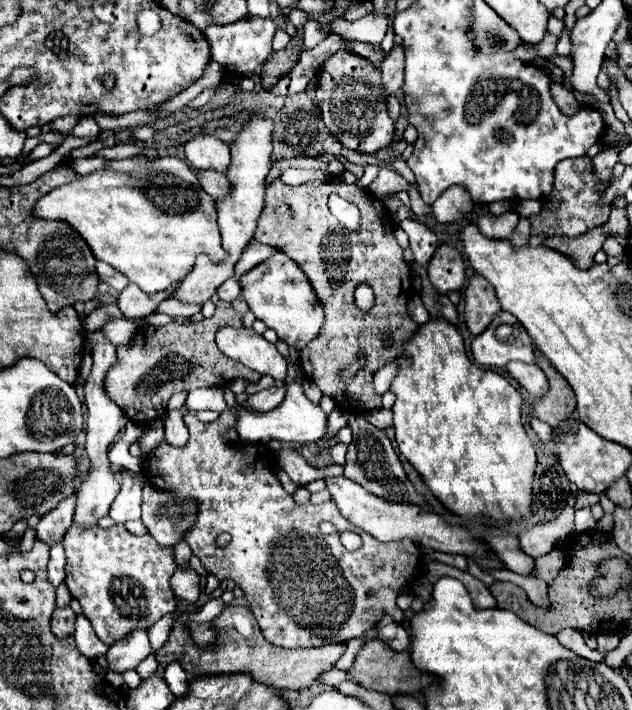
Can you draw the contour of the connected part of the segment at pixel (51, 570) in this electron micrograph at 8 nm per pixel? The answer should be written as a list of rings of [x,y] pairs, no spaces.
[[[54,541],[54,545],[50,547],[50,563],[48,563],[48,579],[54,587],[64,581],[64,565],[66,565],[66,553],[62,541]]]

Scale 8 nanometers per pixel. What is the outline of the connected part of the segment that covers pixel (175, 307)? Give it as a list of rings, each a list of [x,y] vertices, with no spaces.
[[[165,299],[159,304],[155,313],[164,313],[174,317],[190,317],[199,313],[201,308],[202,305],[180,303],[176,299]]]

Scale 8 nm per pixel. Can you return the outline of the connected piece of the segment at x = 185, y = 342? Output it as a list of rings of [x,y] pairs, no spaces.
[[[218,301],[216,303],[216,311],[210,319],[202,319],[198,323],[192,325],[178,325],[176,321],[164,325],[164,327],[140,327],[138,333],[134,335],[132,343],[128,347],[118,347],[118,361],[114,363],[112,371],[108,371],[108,379],[104,381],[104,387],[108,387],[108,395],[112,395],[112,399],[116,399],[116,403],[120,403],[120,407],[124,409],[124,413],[128,415],[130,421],[144,425],[146,421],[152,419],[160,419],[166,413],[166,403],[174,393],[190,393],[194,389],[200,387],[228,387],[234,379],[244,379],[246,383],[256,383],[262,375],[244,367],[242,363],[236,363],[232,359],[228,359],[214,343],[214,335],[220,327],[242,327],[242,319],[240,315],[236,315],[236,311],[232,309],[230,303],[226,301]]]

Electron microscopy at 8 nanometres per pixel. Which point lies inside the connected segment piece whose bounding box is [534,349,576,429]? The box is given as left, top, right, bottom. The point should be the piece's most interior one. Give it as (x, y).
(559, 404)

